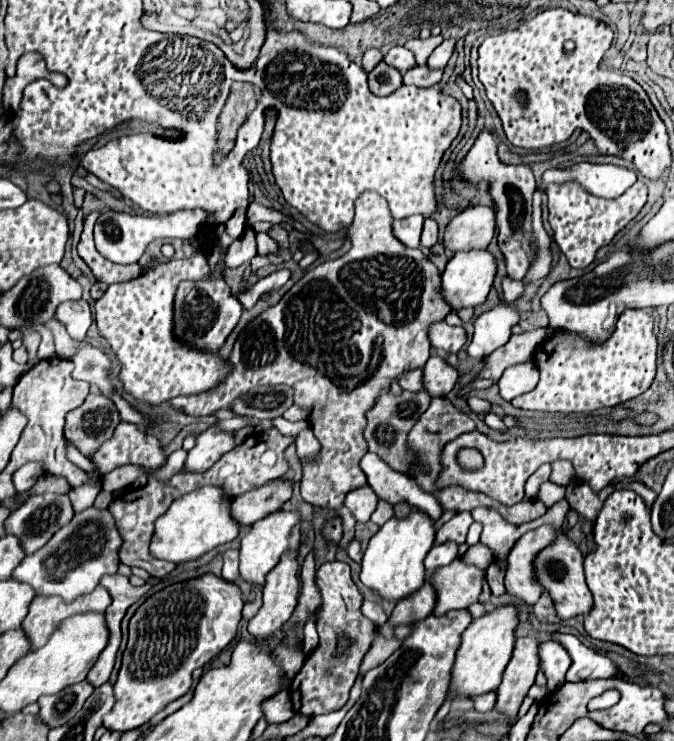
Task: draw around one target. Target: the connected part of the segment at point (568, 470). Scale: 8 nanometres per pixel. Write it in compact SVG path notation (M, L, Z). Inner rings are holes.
M560 460L560 462L554 462L552 464L552 476L550 480L556 482L556 484L562 484L562 486L568 486L574 478L574 468L572 464L568 464L566 460Z

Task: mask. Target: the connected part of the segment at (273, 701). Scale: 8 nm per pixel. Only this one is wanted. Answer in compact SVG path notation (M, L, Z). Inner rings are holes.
M280 690L276 698L268 698L268 702L264 702L264 718L268 720L268 724L286 722L288 718L292 718L292 714L294 710L292 710L292 702L286 690Z

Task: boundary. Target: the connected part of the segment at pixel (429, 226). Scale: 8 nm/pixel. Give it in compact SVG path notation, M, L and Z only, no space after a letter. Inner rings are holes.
M426 218L424 230L422 230L422 246L430 248L436 244L436 240L438 240L438 224L434 218Z

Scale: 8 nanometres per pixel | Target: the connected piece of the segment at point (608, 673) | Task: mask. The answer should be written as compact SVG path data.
M554 632L552 638L560 642L572 658L572 665L566 674L568 682L580 682L580 680L590 680L590 678L612 678L618 674L616 664L610 658L600 656L592 648L584 646L578 636Z

